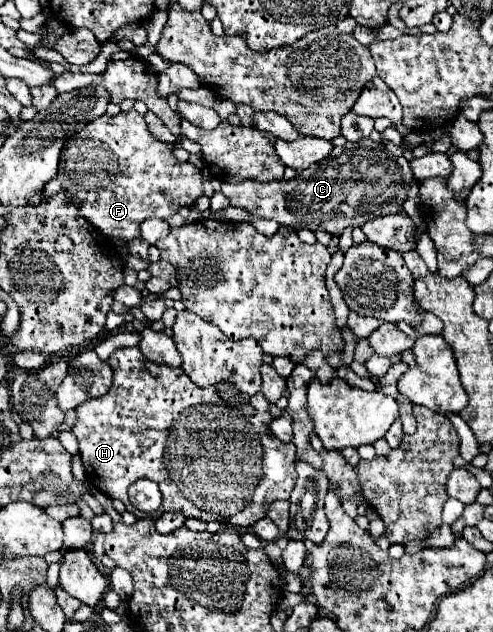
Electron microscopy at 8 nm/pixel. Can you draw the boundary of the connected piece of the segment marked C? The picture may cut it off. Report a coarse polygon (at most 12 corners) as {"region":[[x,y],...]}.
{"region":[[334,147],[292,181],[222,183],[232,207],[342,233],[398,213],[404,157]]}

